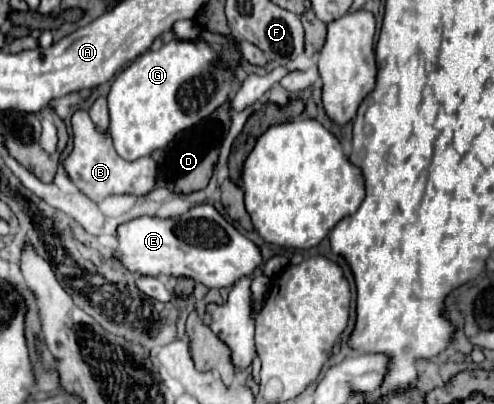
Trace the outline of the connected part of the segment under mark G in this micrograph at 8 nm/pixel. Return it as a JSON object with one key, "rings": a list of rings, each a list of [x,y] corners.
{"rings":[[[170,40],[160,50],[140,54],[132,64],[128,64],[112,82],[112,90],[108,94],[110,108],[110,134],[114,140],[116,152],[124,160],[138,160],[142,156],[150,156],[158,148],[166,148],[174,136],[202,118],[210,116],[216,108],[228,102],[238,90],[242,82],[236,76],[232,66],[222,66],[218,52],[202,40]]]}

